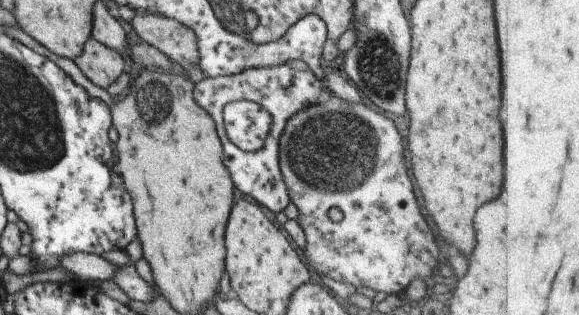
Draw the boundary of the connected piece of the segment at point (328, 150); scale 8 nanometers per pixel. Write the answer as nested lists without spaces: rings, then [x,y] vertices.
[[[338,96],[322,98],[315,106],[295,113],[286,122],[279,141],[279,163],[290,199],[299,209],[299,216],[296,220],[306,236],[305,257],[316,271],[336,281],[352,283],[356,288],[370,287],[376,292],[387,293],[388,296],[402,293],[416,278],[424,280],[431,275],[434,277],[439,266],[440,249],[436,245],[430,225],[426,223],[424,211],[420,211],[420,203],[414,197],[416,183],[412,183],[412,175],[408,175],[408,163],[404,160],[404,139],[398,133],[398,129],[394,127],[391,119],[384,117],[382,113],[376,113],[363,103],[350,103]]]

